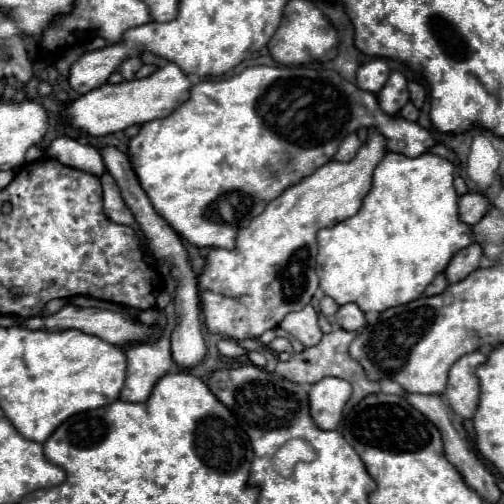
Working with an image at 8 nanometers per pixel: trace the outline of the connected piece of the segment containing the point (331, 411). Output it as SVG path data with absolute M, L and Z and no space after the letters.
M323 378L309 390L309 408L315 424L323 430L335 430L343 408L351 398L351 384L341 378Z

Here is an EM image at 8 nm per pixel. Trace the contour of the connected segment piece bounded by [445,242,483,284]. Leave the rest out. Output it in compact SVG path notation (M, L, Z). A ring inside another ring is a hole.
M473 242L473 244L467 246L465 250L457 252L457 254L451 258L451 262L449 262L447 270L445 270L445 276L447 276L449 284L461 282L461 280L467 278L473 270L477 270L481 256L483 256L483 250L481 250L481 246L479 246L477 242Z

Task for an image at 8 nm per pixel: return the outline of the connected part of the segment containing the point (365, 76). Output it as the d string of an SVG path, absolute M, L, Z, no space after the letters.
M375 58L357 70L357 84L359 84L359 88L363 88L367 92L377 94L383 88L383 84L387 82L389 72L391 70L389 70L387 62L383 58Z

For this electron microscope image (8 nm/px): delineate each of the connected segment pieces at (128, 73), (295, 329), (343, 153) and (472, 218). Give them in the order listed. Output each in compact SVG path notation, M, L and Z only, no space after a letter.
M127 58L127 60L123 60L121 62L121 66L119 66L119 74L125 78L125 80L131 80L133 76L135 76L135 72L141 68L141 60L139 58Z
M307 304L303 310L289 312L281 320L281 328L285 328L289 334L293 334L295 338L299 338L303 342L303 346L317 344L319 336L323 336L321 328L319 328L317 314L315 314L315 310L313 310L311 304Z
M353 132L353 134L349 134L349 136L341 142L341 146L339 146L337 154L335 154L335 160L339 160L339 162L347 162L347 160L355 158L355 154L357 154L359 146L361 146L361 142L359 142L357 134L355 134L355 132Z
M467 192L459 198L459 216L465 224L477 224L489 210L489 200L485 194Z

